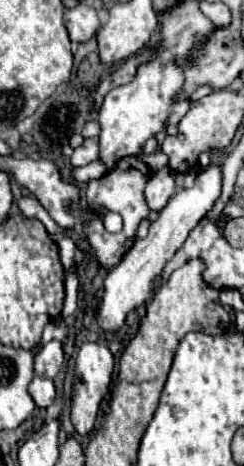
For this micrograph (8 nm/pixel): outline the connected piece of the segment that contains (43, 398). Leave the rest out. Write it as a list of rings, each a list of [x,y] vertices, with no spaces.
[[[34,377],[32,383],[30,383],[30,387],[28,387],[28,393],[30,393],[30,397],[34,399],[34,403],[38,407],[52,405],[54,395],[56,395],[52,379],[44,379],[44,377]]]

